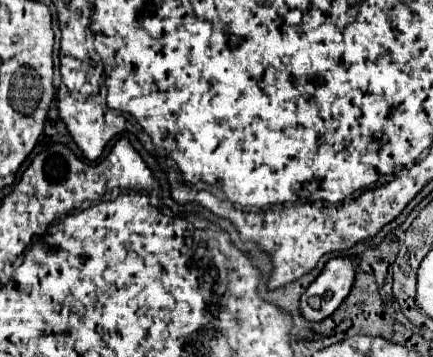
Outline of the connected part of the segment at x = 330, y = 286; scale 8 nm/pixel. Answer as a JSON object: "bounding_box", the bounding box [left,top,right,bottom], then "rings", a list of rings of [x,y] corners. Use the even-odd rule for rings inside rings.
{"bounding_box":[300,258,356,322],"rings":[[[332,258],[320,276],[306,288],[300,298],[300,314],[308,322],[320,322],[328,318],[348,296],[354,282],[356,260],[350,258]],[[310,298],[320,298],[320,308],[310,306]]]}

